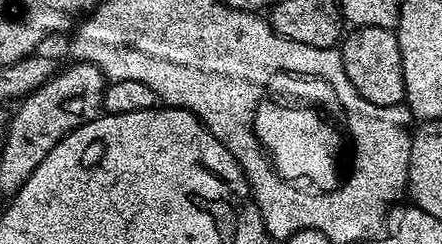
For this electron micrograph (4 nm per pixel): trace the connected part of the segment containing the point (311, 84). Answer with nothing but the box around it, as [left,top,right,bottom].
[251,70,359,198]

